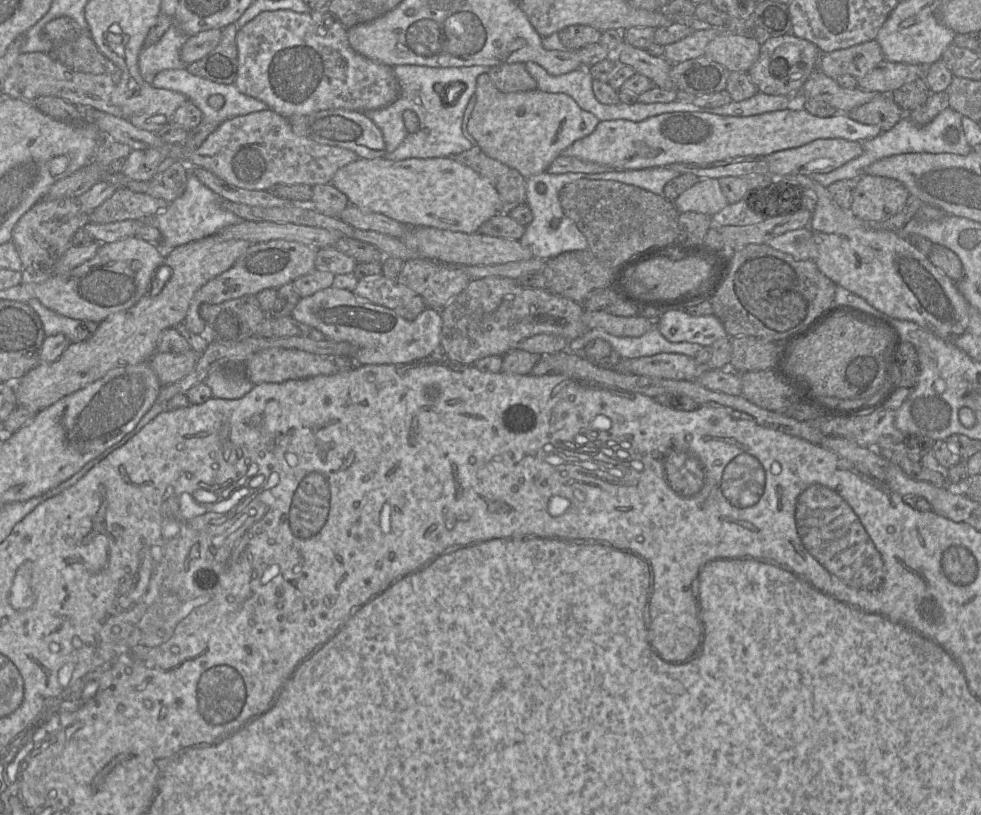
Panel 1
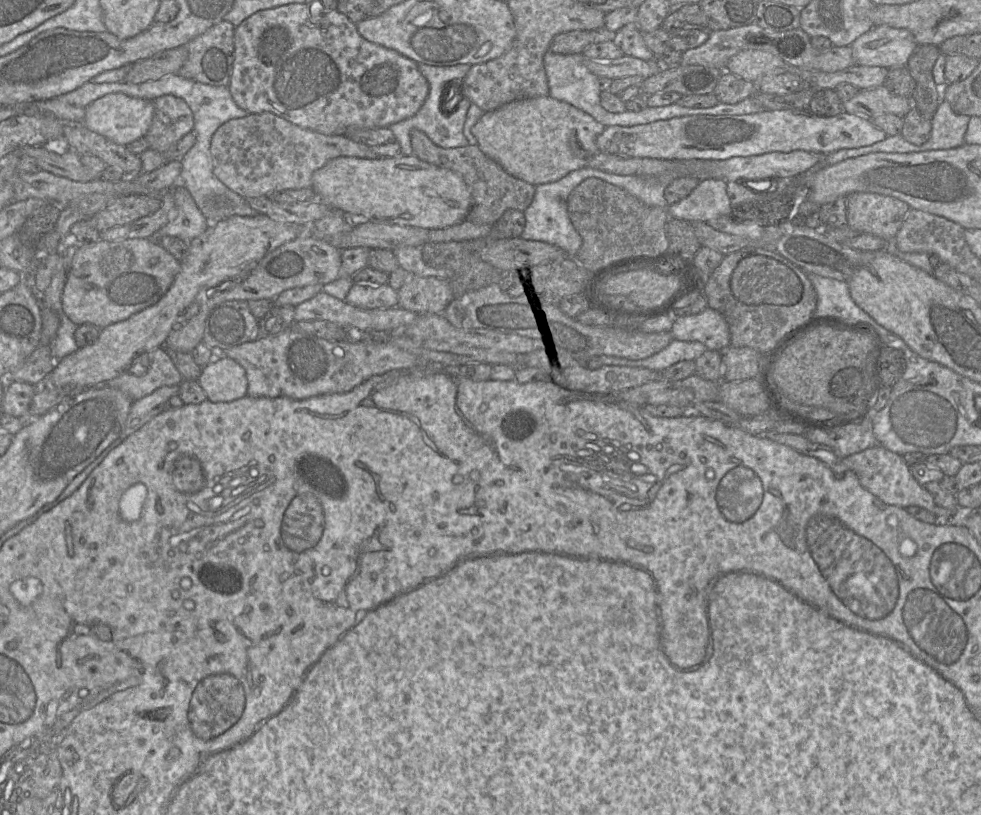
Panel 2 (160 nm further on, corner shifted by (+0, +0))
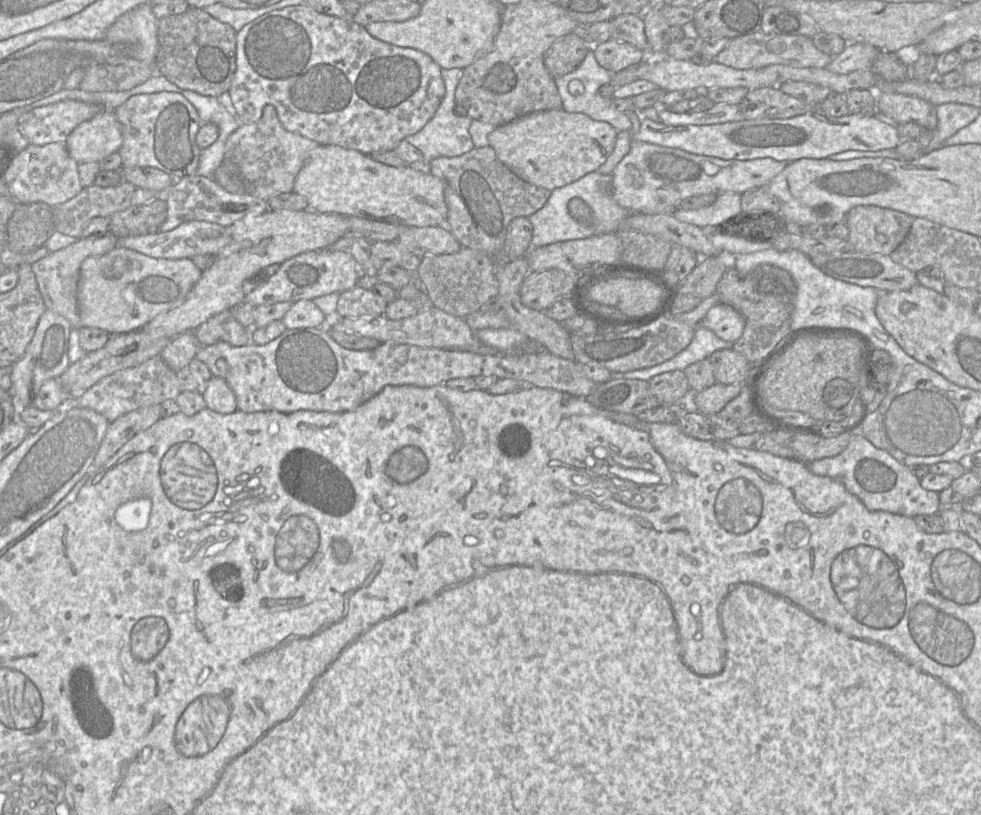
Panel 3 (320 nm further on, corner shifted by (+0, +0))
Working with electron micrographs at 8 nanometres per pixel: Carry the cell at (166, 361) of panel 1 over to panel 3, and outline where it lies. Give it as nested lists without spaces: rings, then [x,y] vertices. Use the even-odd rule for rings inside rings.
[[[160,356],[146,360],[138,366],[119,370],[102,378],[77,399],[67,399],[67,407],[88,408],[103,415],[109,423],[119,417],[165,400],[175,400],[181,392],[176,372]]]

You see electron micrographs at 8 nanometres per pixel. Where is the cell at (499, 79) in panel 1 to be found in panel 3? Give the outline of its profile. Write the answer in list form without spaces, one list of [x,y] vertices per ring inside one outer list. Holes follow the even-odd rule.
[[[521,1],[505,6],[492,50],[463,69],[463,75],[455,91],[457,110],[464,109],[465,114],[471,119],[497,127],[531,113],[562,109],[562,99],[554,78],[544,65],[544,54],[556,40],[573,32],[577,25],[577,21],[572,19],[558,3],[540,4],[534,1]]]

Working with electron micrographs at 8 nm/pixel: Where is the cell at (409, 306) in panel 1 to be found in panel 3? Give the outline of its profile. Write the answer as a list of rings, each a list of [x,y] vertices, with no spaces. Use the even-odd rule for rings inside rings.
[[[357,285],[340,294],[337,314],[344,318],[377,317],[384,314],[387,305],[381,296]]]

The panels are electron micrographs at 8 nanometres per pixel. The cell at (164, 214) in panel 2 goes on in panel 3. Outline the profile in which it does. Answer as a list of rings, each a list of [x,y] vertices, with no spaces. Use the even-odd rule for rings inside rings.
[[[197,174],[183,177],[165,192],[167,218],[158,232],[171,231],[190,221],[207,221],[229,227],[246,216],[260,215],[268,210],[265,200],[246,192],[231,193],[214,181],[212,177]]]

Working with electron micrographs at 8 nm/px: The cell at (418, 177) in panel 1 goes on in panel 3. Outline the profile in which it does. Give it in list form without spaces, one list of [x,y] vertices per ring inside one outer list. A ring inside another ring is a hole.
[[[319,145],[310,152],[296,176],[293,192],[304,196],[309,210],[322,214],[357,216],[398,226],[444,226],[448,208],[442,181],[425,168],[417,165],[394,167],[374,160],[370,155],[338,145]]]

